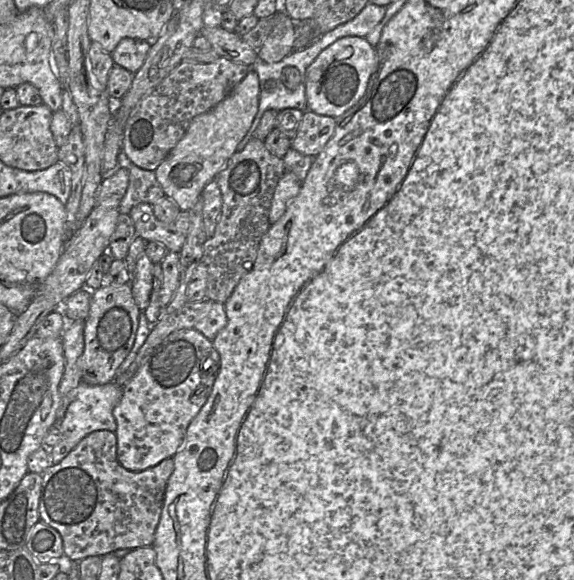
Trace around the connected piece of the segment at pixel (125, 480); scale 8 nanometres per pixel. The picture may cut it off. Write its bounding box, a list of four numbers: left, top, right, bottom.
[38,430,174,564]

